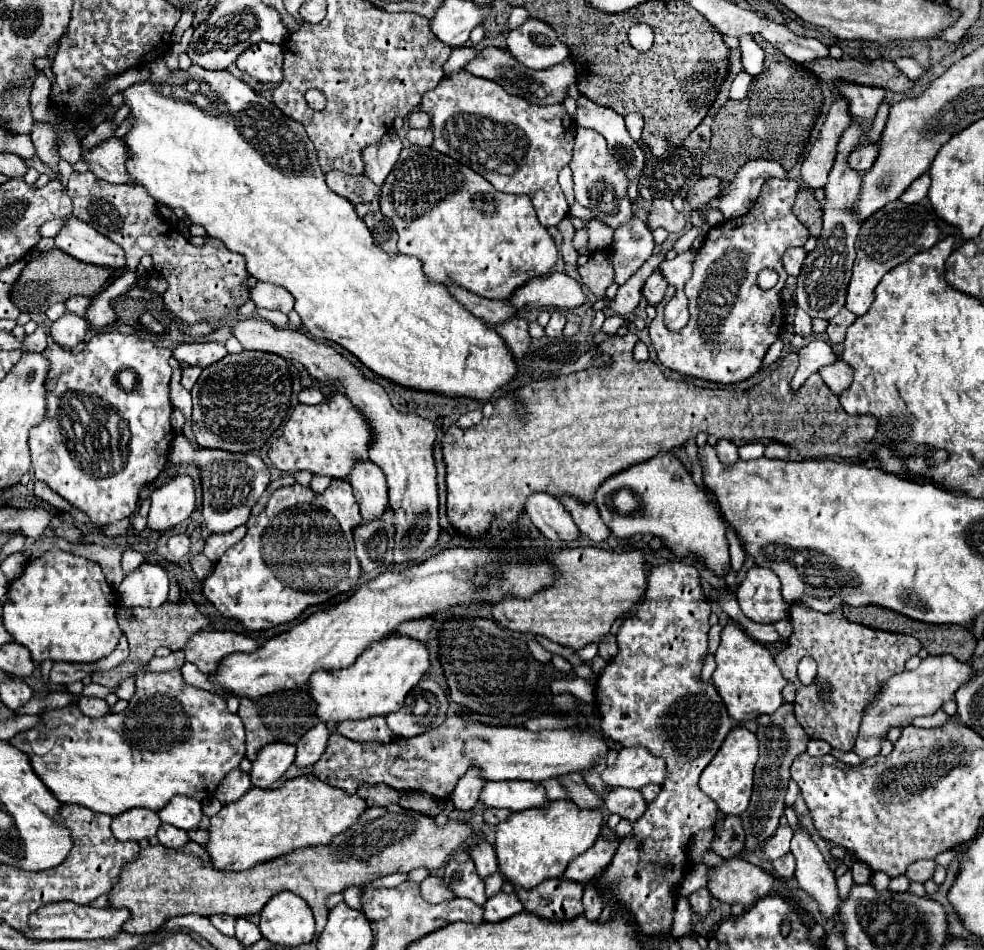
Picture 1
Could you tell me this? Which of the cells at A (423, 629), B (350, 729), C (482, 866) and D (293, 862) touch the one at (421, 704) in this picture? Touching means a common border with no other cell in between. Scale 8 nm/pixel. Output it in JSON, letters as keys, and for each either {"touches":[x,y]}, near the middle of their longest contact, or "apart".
{"A":"apart","B":{"touches":[389,727]},"C":"apart","D":"apart"}

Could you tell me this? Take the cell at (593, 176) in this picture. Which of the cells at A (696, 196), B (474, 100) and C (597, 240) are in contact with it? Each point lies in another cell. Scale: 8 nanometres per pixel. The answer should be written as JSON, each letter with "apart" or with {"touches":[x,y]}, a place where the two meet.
{"A":"apart","B":{"touches":[573,146]},"C":{"touches":[606,223]}}

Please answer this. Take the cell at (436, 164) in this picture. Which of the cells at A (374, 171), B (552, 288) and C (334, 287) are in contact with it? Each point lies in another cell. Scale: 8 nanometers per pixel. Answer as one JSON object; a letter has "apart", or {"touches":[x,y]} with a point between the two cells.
{"A":{"touches":[392,168]},"B":{"touches":[527,282]},"C":{"touches":[422,269]}}

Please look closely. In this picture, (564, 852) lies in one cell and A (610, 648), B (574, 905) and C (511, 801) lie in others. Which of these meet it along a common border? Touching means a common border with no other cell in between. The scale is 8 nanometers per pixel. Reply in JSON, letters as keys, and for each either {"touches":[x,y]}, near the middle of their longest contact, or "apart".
{"A":"apart","B":{"touches":[538,884]},"C":{"touches":[531,807]}}

